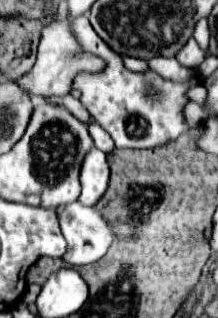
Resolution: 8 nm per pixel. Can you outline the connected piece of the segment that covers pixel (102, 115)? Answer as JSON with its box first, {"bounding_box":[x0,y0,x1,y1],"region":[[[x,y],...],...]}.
{"bounding_box":[71,16,195,148],"region":[[[79,16],[79,18],[73,18],[71,20],[71,30],[73,30],[73,36],[77,40],[77,44],[81,46],[83,52],[89,52],[89,54],[95,54],[99,56],[101,60],[105,60],[105,68],[101,72],[79,72],[75,78],[73,78],[73,90],[79,90],[81,92],[81,102],[83,106],[89,110],[89,114],[93,116],[93,120],[111,134],[113,142],[115,142],[115,148],[155,148],[163,142],[169,142],[173,138],[177,138],[179,134],[183,134],[187,130],[187,124],[183,120],[183,106],[187,102],[185,98],[185,90],[189,86],[193,86],[195,82],[189,82],[189,84],[177,84],[177,82],[169,82],[169,80],[163,80],[159,74],[155,74],[153,70],[149,70],[147,74],[135,74],[131,70],[125,68],[123,60],[119,54],[115,54],[93,30],[93,26],[89,24],[87,16]]]}

